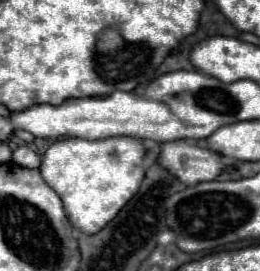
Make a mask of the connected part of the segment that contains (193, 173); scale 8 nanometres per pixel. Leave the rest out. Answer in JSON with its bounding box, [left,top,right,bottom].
[156,139,228,185]

